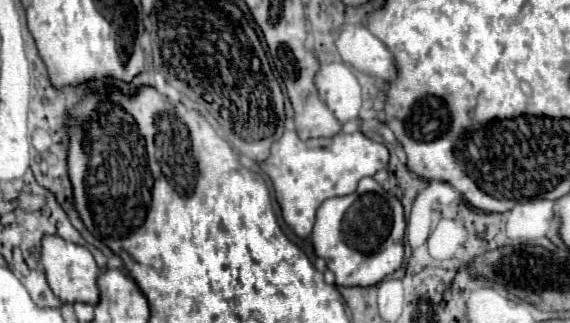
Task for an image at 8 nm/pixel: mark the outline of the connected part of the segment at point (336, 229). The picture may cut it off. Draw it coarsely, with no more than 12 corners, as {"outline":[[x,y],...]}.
{"outline":[[362,178],[318,208],[312,244],[338,286],[400,268],[404,208]]}

